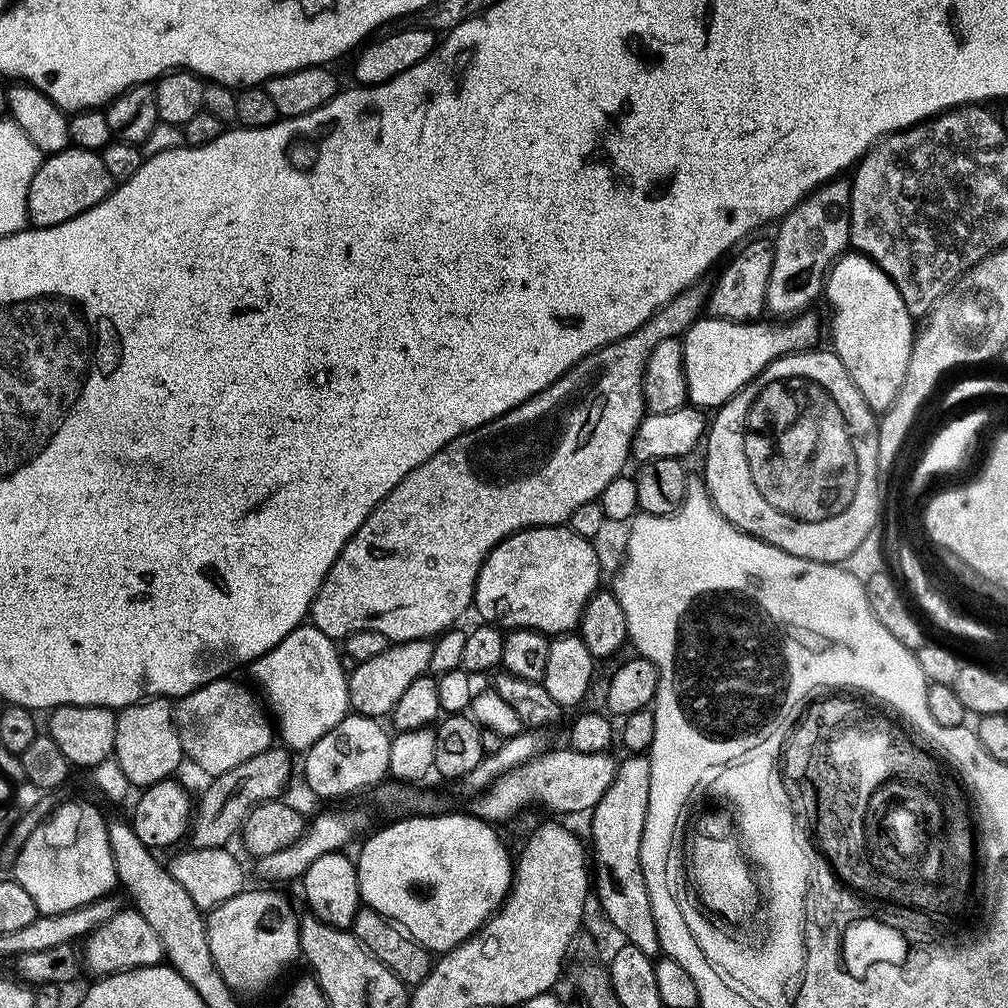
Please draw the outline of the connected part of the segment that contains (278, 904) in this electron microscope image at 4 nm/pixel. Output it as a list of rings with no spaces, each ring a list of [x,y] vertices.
[[[239,892],[207,913],[207,933],[214,966],[236,994],[264,992],[292,963],[300,950],[300,920],[284,896],[276,892]]]

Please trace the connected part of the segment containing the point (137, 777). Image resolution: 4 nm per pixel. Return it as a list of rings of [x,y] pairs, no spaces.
[[[145,698],[139,704],[128,704],[116,712],[116,725],[114,726],[114,758],[126,778],[130,778],[133,789],[143,790],[152,784],[175,777],[180,763],[185,763],[186,757],[182,750],[182,742],[178,738],[176,720],[172,717],[173,705],[164,698]]]

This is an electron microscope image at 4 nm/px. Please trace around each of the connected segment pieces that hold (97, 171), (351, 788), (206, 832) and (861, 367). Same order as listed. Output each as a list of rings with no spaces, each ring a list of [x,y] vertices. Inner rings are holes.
[[[69,146],[60,152],[45,155],[34,178],[30,178],[30,190],[26,198],[28,224],[34,228],[49,228],[70,222],[70,218],[78,218],[78,214],[98,206],[98,202],[111,194],[113,187],[114,182],[99,152]]]
[[[348,714],[307,751],[304,758],[304,780],[316,796],[324,800],[336,800],[339,796],[352,796],[355,792],[375,789],[388,776],[392,736],[379,719]]]
[[[273,746],[254,758],[246,758],[234,770],[213,776],[207,782],[208,789],[195,801],[190,825],[190,844],[193,848],[222,848],[244,827],[246,818],[254,806],[267,800],[281,799],[284,787],[292,776],[293,753],[284,746]],[[280,747],[280,748],[279,748]],[[192,840],[192,841],[191,841]]]
[[[849,250],[825,276],[822,296],[833,308],[831,351],[846,366],[854,386],[858,386],[872,411],[887,412],[894,398],[898,398],[898,390],[902,390],[914,335],[914,318],[906,310],[902,294],[869,256]]]

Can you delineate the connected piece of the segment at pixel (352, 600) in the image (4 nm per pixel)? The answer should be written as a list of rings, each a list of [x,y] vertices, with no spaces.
[[[693,286],[685,292],[680,292],[673,300],[666,302],[666,306],[658,309],[641,328],[634,330],[634,334],[594,350],[589,356],[578,361],[569,372],[562,374],[562,378],[558,378],[558,382],[554,382],[546,390],[534,394],[526,402],[514,406],[507,414],[490,421],[484,427],[476,428],[472,432],[454,438],[442,450],[438,450],[438,454],[426,458],[426,462],[422,462],[417,468],[410,470],[410,474],[406,474],[406,478],[402,478],[402,482],[398,482],[398,486],[394,486],[394,490],[390,490],[390,494],[386,498],[382,498],[382,502],[378,502],[378,506],[374,506],[374,510],[364,519],[362,526],[358,526],[356,533],[346,542],[346,546],[340,552],[332,569],[326,574],[326,578],[314,598],[310,623],[335,642],[342,642],[347,636],[363,628],[378,630],[378,634],[386,634],[386,638],[390,642],[412,639],[427,640],[439,636],[442,632],[447,632],[459,621],[456,619],[467,608],[473,607],[476,579],[489,552],[494,550],[494,546],[498,546],[506,537],[514,535],[515,532],[524,531],[525,528],[563,525],[570,518],[570,514],[574,514],[574,510],[578,510],[578,506],[586,506],[586,502],[599,500],[602,490],[606,490],[606,486],[610,486],[610,482],[614,482],[614,478],[625,471],[624,463],[632,456],[632,439],[641,420],[646,415],[644,387],[642,386],[646,362],[650,358],[654,346],[658,346],[658,342],[662,342],[666,338],[683,337],[689,326],[701,319],[705,308],[706,292],[703,287],[700,289],[700,286]]]

